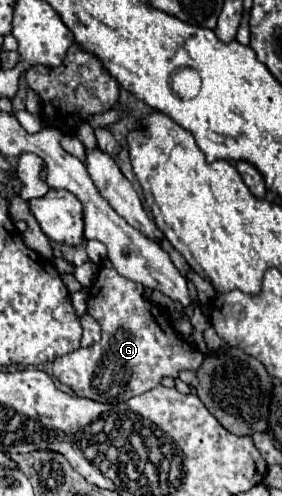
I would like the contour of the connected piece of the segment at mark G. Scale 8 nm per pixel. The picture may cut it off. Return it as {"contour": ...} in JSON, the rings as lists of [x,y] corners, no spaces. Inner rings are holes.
{"contour":[[[109,261],[99,267],[97,279],[89,289],[87,313],[101,325],[101,341],[53,361],[53,375],[69,385],[77,397],[111,405],[123,403],[157,387],[163,377],[175,379],[181,371],[195,373],[203,363],[203,355],[173,331],[169,317],[147,301],[143,285],[119,275]]]}

